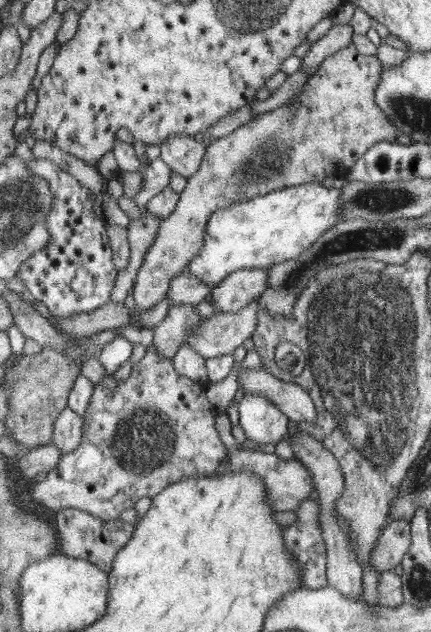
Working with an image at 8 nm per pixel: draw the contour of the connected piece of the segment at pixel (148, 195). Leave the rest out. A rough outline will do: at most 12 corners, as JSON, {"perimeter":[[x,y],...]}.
{"perimeter":[[160,156],[142,170],[134,205],[145,212],[150,199],[169,187],[173,169]]}

